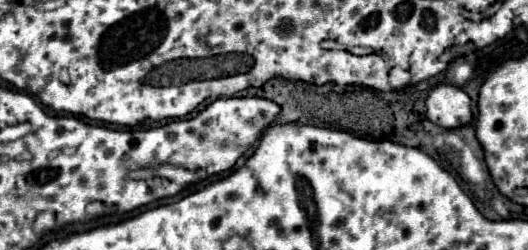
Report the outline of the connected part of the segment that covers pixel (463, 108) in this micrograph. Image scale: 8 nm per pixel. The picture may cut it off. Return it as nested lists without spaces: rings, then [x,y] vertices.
[[[440,84],[426,98],[426,116],[442,128],[462,128],[472,122],[470,98],[456,86]]]

